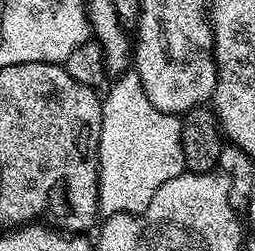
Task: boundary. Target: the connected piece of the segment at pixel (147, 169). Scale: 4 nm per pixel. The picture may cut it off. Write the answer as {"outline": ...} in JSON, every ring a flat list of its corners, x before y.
{"outline":[[124,72,114,79,115,82,108,92,107,98,102,99,103,115,101,116,101,140,99,141,99,213,103,216,112,214,142,214,145,208,149,208,149,204,153,200,153,196,157,196,157,188,161,188,161,184,165,184,169,180,173,180,179,174,184,173,183,153,181,152,181,118,177,114,166,114,157,108,153,108,153,103,149,100,149,96,145,96,145,88,141,84,139,75,134,72]]}

